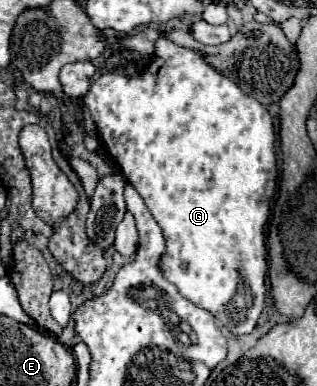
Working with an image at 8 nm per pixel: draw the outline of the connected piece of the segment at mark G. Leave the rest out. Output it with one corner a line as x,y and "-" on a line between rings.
164,34
156,40
154,62
150,62
150,66
146,68
144,74
124,76
124,74
108,72
108,74
102,74
100,78
94,80
88,94
84,98
80,98
80,102
76,104
74,120
80,128
82,128
82,118
84,118
84,114
82,114
84,106
90,110
90,116
92,116
92,122
98,130
100,142
104,142
110,156
118,162
124,178
138,190
138,194
144,198
148,210
152,212
154,220
162,226
162,232
166,238
166,254
160,262
160,266
164,270
164,278
168,282
172,282
184,298
188,298
190,302
194,302
196,306
200,306
204,310
210,310
216,316
216,320
232,334
250,334
264,310
266,274
268,274
268,260
266,260
268,250
266,250
264,226
270,216
270,200
276,190
276,174
278,174
276,154
274,154
274,126
272,126
272,116
268,114
268,110
256,98
250,98
248,94
244,94
240,90
240,86
230,76
224,76
222,72
214,70
214,66
210,66
198,52
170,42
170,38

